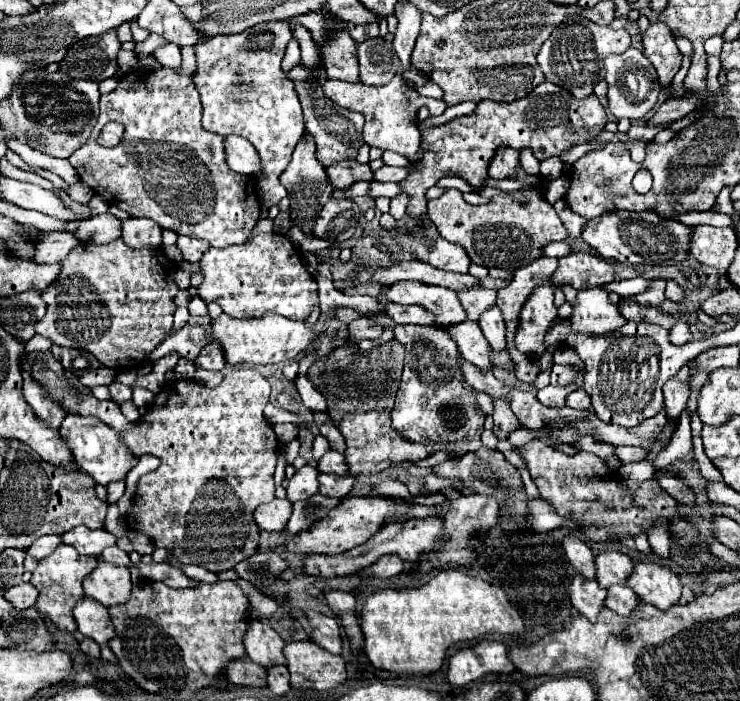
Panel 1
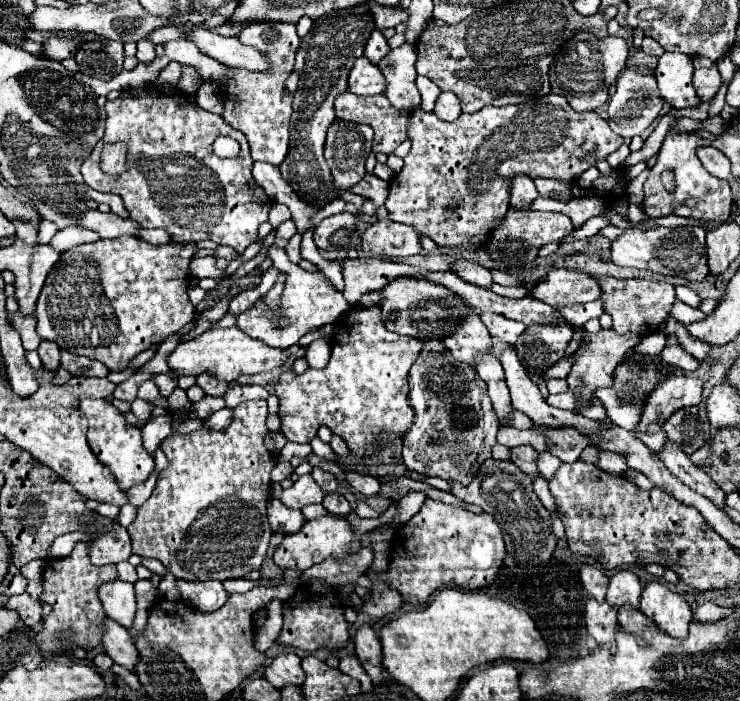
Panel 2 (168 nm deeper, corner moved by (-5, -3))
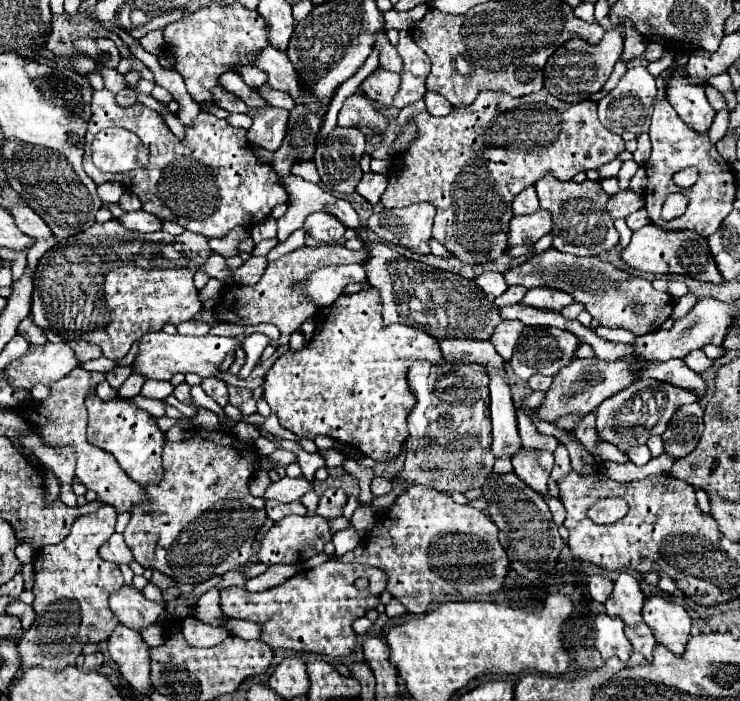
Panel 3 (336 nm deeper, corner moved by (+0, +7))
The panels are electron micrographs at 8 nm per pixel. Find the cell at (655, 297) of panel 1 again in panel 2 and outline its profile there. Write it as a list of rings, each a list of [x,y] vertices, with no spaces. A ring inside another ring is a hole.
[[[596,275],[596,281],[602,289],[602,307],[604,313],[608,313],[614,321],[614,331],[618,335],[624,333],[638,333],[638,335],[650,335],[660,329],[660,325],[668,319],[672,303],[676,299],[674,285],[670,283],[654,283],[644,279],[614,279],[610,275]]]

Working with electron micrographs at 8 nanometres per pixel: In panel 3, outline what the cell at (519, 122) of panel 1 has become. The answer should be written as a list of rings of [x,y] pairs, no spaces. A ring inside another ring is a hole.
[[[547,89],[523,97],[485,91],[469,107],[453,109],[445,117],[433,117],[427,111],[421,111],[411,117],[411,123],[417,127],[417,135],[405,153],[393,157],[389,185],[381,197],[381,205],[393,209],[407,207],[415,201],[433,203],[437,209],[433,237],[445,245],[449,253],[469,265],[497,259],[507,251],[507,223],[513,215],[511,201],[527,185],[535,185],[535,181],[547,173],[561,181],[569,181],[579,171],[599,169],[625,149],[621,135],[607,131],[597,119],[595,101],[585,99],[579,103],[565,103]]]

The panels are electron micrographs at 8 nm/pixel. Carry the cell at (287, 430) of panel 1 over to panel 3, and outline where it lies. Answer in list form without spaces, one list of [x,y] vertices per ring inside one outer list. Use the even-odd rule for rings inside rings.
[[[377,289],[341,295],[331,309],[317,313],[323,315],[315,315],[313,339],[305,349],[283,353],[265,375],[263,397],[271,413],[299,437],[329,435],[373,459],[393,459],[407,437],[407,413],[415,405],[405,381],[407,367],[415,359],[443,363],[437,339],[407,325],[383,325]]]

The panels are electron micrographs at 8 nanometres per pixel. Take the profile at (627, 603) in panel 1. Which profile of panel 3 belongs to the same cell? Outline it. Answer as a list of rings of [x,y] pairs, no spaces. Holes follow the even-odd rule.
[[[637,623],[633,627],[625,625],[625,635],[631,641],[633,649],[641,651],[647,657],[647,661],[653,659],[653,647],[655,647],[657,641],[655,641],[655,637],[653,637],[653,633],[651,633],[647,623]]]

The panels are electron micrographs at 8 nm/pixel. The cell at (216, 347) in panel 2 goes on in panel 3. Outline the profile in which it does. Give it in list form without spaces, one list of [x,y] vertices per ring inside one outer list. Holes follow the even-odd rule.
[[[147,333],[141,337],[141,349],[135,357],[135,373],[141,373],[145,379],[169,381],[175,373],[197,373],[201,377],[217,377],[221,373],[221,363],[229,353],[241,349],[241,341],[237,337],[219,337],[219,335],[201,335],[201,337],[187,337],[187,335],[167,335]]]

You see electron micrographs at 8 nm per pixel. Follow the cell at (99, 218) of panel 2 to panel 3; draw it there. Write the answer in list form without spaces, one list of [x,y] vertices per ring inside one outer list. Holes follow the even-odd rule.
[[[129,211],[129,213],[123,213],[121,217],[117,217],[117,221],[125,227],[125,229],[131,229],[131,231],[139,231],[139,233],[151,233],[151,231],[159,231],[159,225],[161,221],[157,217],[153,217],[151,213],[147,211]]]

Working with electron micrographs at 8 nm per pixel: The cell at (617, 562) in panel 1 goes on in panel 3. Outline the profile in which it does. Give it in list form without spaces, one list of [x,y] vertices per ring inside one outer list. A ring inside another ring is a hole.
[[[621,571],[617,581],[615,581],[613,593],[605,601],[605,611],[609,615],[621,617],[627,625],[635,625],[641,621],[643,597],[645,595],[639,587],[639,581],[631,573]]]

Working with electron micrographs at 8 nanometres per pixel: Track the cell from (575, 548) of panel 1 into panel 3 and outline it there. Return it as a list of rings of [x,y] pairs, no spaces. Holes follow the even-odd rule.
[[[603,575],[589,577],[589,593],[595,601],[603,603],[611,595],[611,589],[613,589],[613,583],[607,577],[603,577]]]

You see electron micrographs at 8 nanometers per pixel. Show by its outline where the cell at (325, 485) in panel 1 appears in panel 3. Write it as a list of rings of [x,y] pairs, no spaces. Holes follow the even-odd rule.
[[[329,487],[329,489],[321,495],[317,513],[321,513],[321,517],[325,517],[325,519],[335,519],[335,517],[343,515],[345,503],[347,503],[345,491],[339,489],[339,487]]]

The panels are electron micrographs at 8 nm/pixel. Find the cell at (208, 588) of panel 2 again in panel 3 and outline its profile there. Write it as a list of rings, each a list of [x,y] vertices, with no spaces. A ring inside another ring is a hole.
[[[211,587],[207,593],[203,593],[197,601],[195,617],[209,625],[221,625],[221,607],[219,607],[219,589]]]

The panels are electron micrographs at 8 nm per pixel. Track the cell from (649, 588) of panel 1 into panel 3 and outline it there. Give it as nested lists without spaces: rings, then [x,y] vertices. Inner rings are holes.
[[[649,595],[643,603],[643,621],[653,631],[657,643],[675,655],[683,653],[691,631],[691,617],[683,605],[661,595]]]

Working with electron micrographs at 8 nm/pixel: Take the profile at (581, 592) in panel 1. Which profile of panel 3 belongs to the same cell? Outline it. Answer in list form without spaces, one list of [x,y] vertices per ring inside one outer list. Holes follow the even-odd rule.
[[[607,613],[595,615],[595,647],[599,649],[603,659],[619,657],[621,661],[629,659],[629,653],[633,651],[629,639],[623,631],[623,621],[619,617],[611,617]]]

